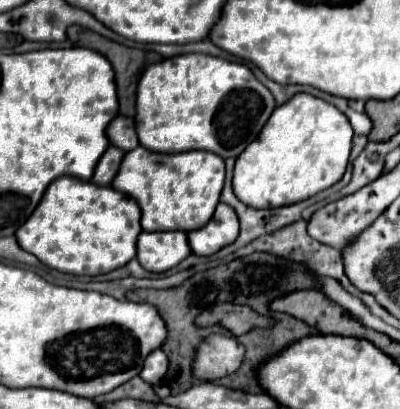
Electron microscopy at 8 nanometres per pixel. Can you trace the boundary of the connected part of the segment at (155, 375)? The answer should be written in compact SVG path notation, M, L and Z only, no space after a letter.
M156 350L146 358L144 368L140 372L140 378L150 384L158 384L164 378L166 370L168 370L168 356L162 350Z

